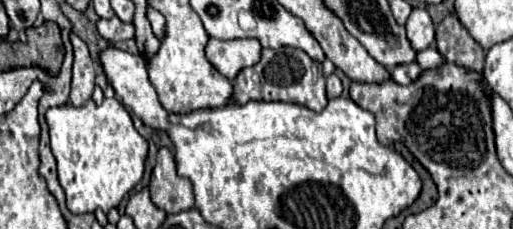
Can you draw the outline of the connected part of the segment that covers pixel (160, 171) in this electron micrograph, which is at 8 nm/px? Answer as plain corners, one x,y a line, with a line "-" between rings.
161,147
157,153
157,163
149,181
151,201
167,211
177,213
193,207
193,189
189,179
179,177
173,161
173,153
167,147

